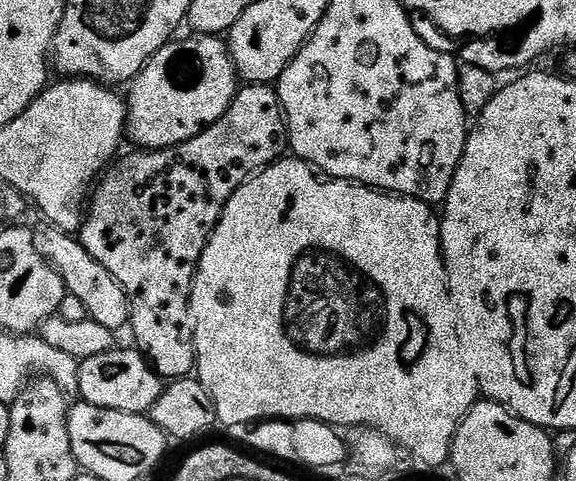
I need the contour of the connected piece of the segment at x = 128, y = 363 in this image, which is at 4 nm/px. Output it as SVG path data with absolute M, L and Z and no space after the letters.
M116 348L101 356L89 356L79 363L79 398L97 408L147 414L157 404L165 382L155 373L152 363L138 349Z

